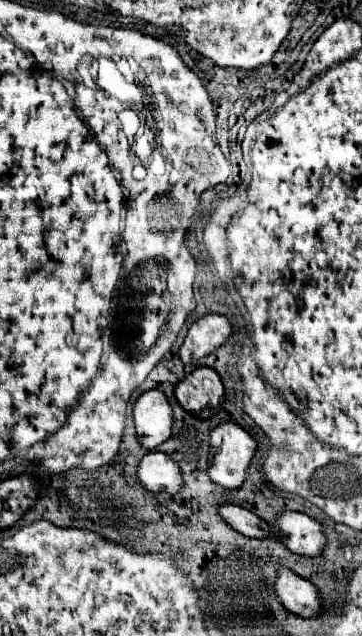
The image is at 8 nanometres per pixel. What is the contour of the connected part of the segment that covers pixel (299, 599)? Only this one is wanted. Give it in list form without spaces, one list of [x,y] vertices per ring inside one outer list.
[[[283,567],[273,583],[275,595],[279,597],[281,605],[301,617],[313,617],[321,611],[321,599],[315,589],[315,585],[299,575],[295,575],[291,569]]]

